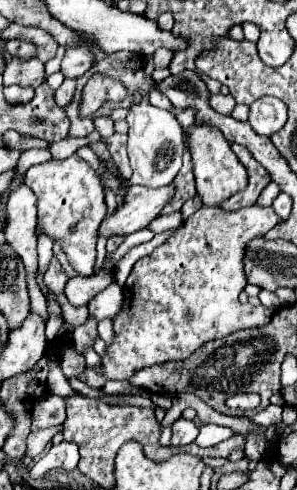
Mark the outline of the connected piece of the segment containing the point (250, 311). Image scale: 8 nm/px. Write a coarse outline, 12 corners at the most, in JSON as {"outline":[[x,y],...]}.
{"outline":[[258,204],[202,206],[134,264],[102,388],[268,324],[240,304]]}

